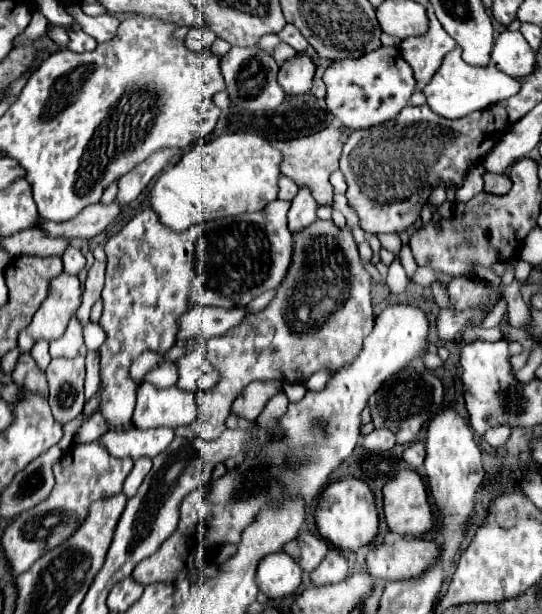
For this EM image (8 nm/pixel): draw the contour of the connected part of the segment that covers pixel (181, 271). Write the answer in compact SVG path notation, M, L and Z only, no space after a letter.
M274 200L260 212L194 224L182 232L172 232L172 228L160 222L154 210L144 210L136 214L118 234L114 234L106 242L104 250L108 256L108 264L106 264L106 286L102 290L104 310L100 318L100 326L106 332L106 342L100 346L98 352L100 352L100 376L104 384L100 408L108 422L112 422L114 426L132 426L130 418L134 411L136 384L128 378L128 368L144 352L166 354L172 346L176 346L180 330L178 318L194 306L196 290L198 296L200 292L204 292L204 306L228 306L230 300L226 294L236 294L236 304L240 300L246 300L248 304L258 294L280 286L292 264L292 234L288 232L286 226L288 206L290 202Z

